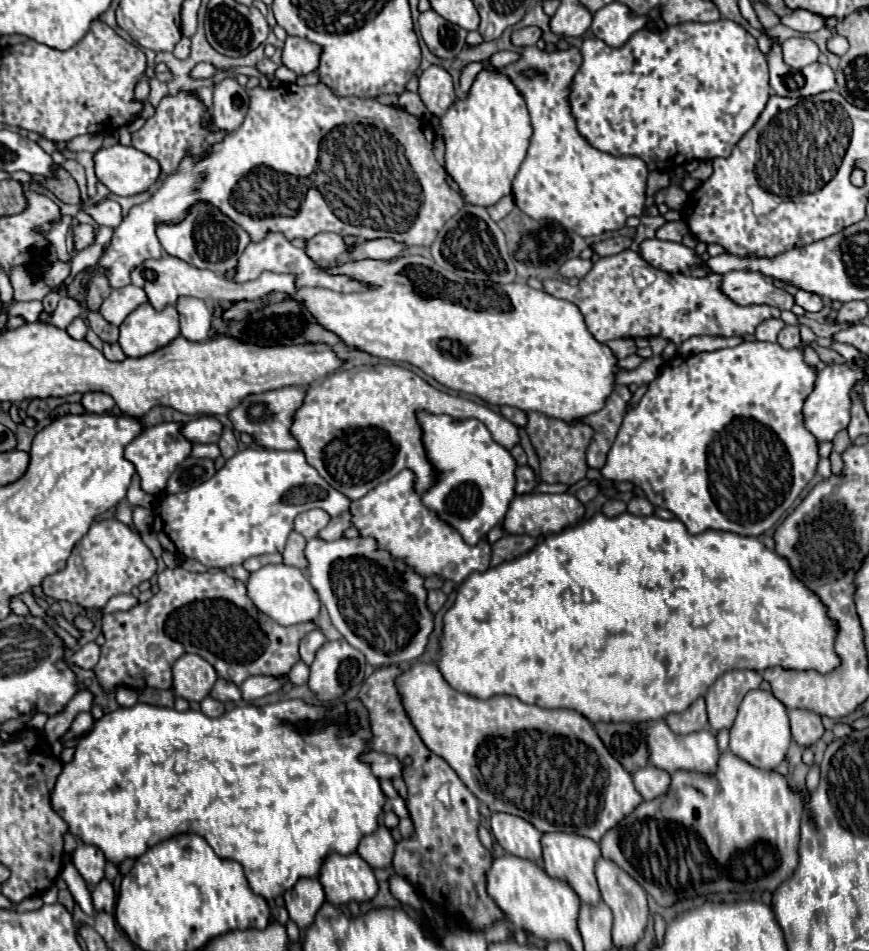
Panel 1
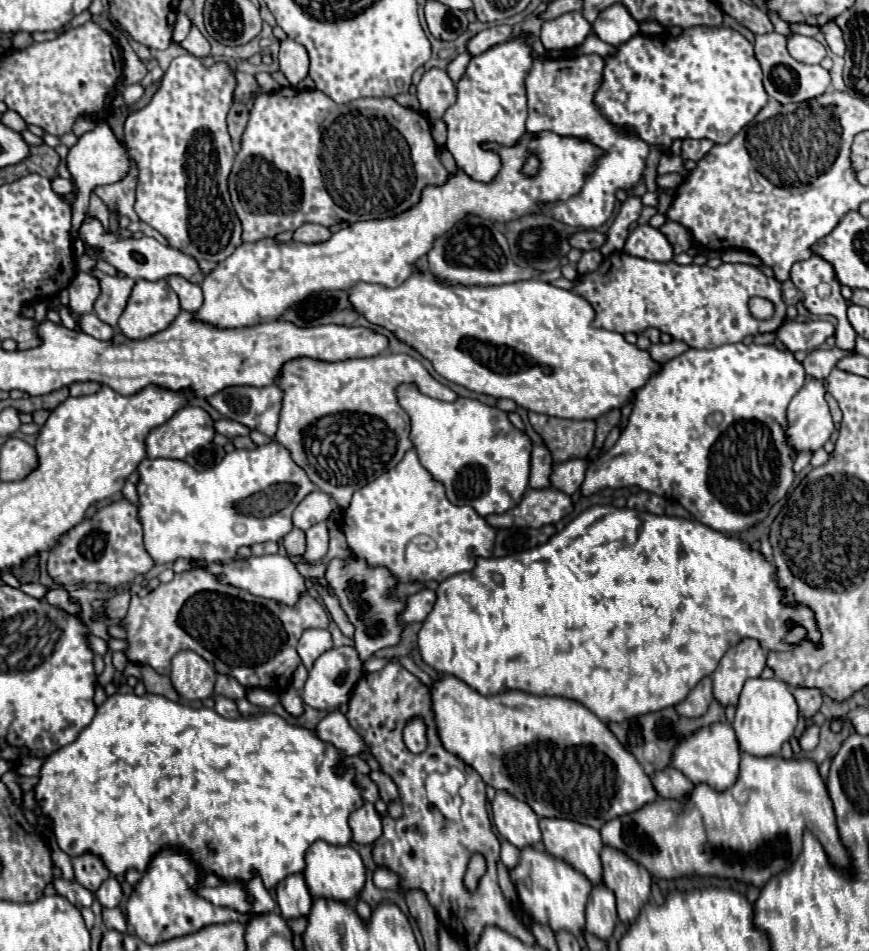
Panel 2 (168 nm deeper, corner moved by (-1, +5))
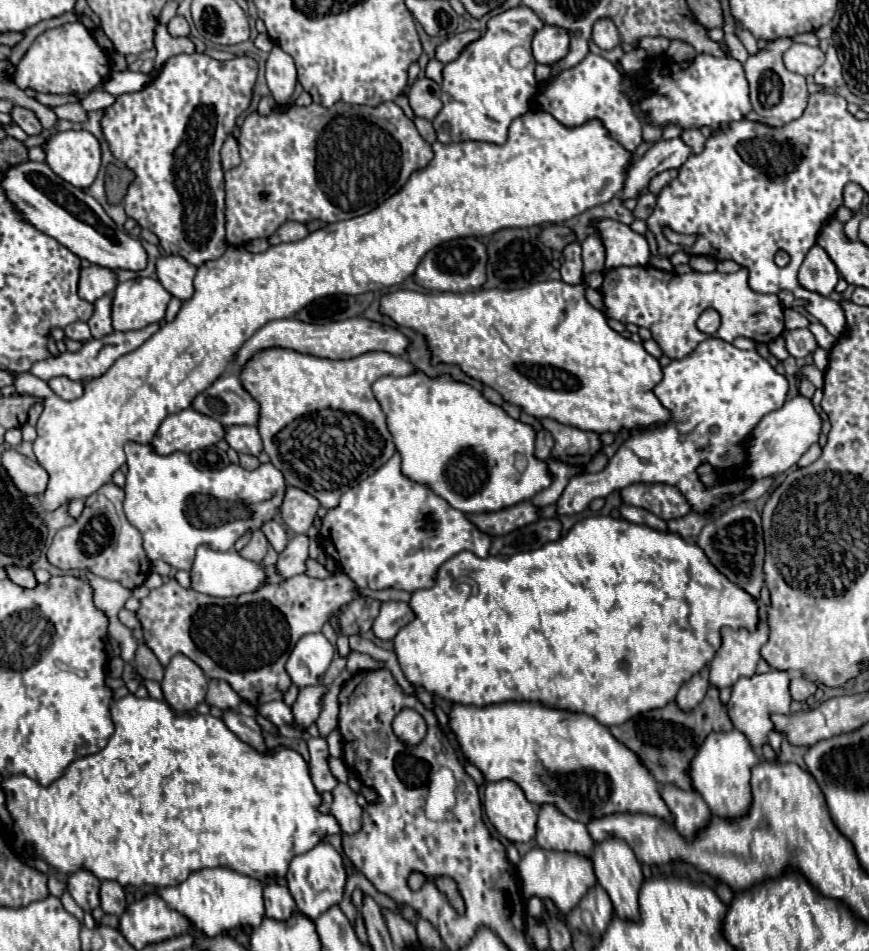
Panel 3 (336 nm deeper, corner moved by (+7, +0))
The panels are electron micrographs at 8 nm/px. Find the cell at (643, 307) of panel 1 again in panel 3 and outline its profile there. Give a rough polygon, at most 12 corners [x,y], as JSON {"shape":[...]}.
{"shape":[[605,270],[605,316],[651,330],[669,358],[713,334],[769,344],[781,332],[777,294],[747,270]]}

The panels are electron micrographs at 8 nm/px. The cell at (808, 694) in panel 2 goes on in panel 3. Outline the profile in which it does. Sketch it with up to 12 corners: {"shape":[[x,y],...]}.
{"shape":[[793,674],[789,690],[795,702],[815,694],[813,680]]}

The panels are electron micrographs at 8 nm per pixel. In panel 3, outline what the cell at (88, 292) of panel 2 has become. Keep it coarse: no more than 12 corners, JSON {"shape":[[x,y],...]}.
{"shape":[[109,268],[81,270],[79,298],[95,302],[115,290]]}

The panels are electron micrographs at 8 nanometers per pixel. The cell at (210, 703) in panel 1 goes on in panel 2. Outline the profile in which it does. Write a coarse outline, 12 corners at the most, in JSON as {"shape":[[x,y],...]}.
{"shape":[[215,697],[215,711],[227,719],[241,717],[235,701]]}

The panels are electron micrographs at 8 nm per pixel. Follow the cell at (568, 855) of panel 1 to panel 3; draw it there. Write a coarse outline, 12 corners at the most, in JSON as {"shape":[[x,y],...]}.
{"shape":[[539,808],[535,840],[543,850],[589,858],[587,826]]}

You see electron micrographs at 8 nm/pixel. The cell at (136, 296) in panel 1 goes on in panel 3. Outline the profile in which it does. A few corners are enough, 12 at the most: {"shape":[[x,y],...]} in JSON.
{"shape":[[105,294],[93,306],[89,328],[103,338],[111,328],[113,296]]}

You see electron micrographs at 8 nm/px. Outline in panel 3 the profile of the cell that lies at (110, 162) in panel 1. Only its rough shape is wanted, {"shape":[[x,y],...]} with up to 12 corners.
{"shape":[[59,132],[47,140],[47,166],[87,190],[101,166],[91,132]]}

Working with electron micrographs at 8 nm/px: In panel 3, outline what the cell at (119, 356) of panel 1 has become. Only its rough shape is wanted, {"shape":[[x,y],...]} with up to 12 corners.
{"shape":[[87,322],[65,326],[65,336],[87,342],[91,338]]}

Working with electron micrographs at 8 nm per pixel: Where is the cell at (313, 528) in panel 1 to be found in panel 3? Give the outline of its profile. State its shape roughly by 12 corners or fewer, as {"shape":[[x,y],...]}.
{"shape":[[287,488],[281,520],[291,534],[305,534],[319,500]]}

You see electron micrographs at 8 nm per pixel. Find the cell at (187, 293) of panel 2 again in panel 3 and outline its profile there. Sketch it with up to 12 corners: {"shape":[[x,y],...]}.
{"shape":[[181,256],[157,262],[163,288],[187,302],[197,268]]}

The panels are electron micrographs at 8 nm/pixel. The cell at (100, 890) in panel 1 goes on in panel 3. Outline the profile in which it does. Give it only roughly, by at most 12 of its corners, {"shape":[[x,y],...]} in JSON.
{"shape":[[101,882],[99,906],[121,916],[125,892],[117,882]]}

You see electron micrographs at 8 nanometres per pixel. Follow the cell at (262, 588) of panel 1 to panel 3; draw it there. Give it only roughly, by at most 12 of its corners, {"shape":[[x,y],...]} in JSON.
{"shape":[[197,548],[191,588],[227,598],[265,586],[263,564]]}

